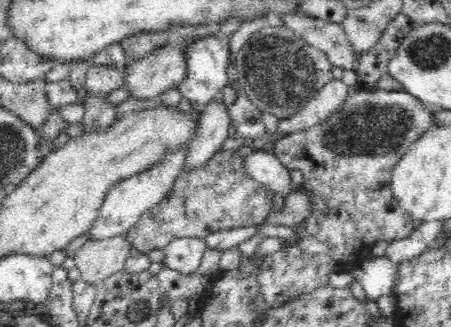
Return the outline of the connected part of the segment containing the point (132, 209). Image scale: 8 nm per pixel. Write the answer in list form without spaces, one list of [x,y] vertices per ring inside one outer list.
[[[188,141],[179,143],[173,148],[168,148],[164,153],[144,169],[125,176],[112,183],[96,210],[96,215],[91,224],[86,228],[86,239],[89,241],[104,241],[116,236],[125,236],[131,227],[136,225],[140,214],[152,209],[159,204],[174,187],[174,183],[179,179],[181,171],[186,166],[190,146]]]

